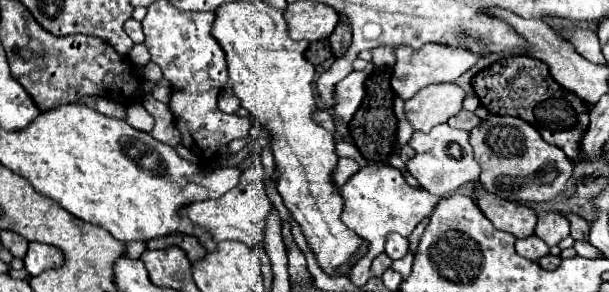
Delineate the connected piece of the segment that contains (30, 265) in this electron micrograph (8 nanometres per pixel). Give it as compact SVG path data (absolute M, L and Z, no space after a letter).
M32 241L28 245L28 253L24 257L24 263L26 263L26 271L30 275L40 275L46 269L64 265L64 253L54 245Z

